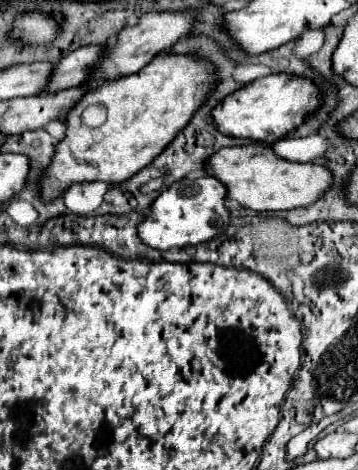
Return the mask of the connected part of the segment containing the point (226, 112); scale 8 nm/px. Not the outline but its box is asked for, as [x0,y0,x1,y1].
[213,74,319,144]

